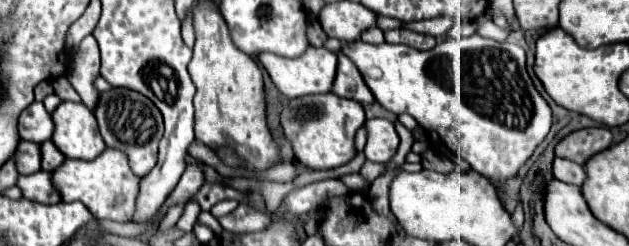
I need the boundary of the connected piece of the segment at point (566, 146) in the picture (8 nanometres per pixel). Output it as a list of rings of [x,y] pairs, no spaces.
[[[583,128],[583,130],[575,130],[575,132],[567,134],[555,146],[555,154],[559,158],[567,158],[577,164],[585,164],[587,158],[609,148],[611,140],[613,140],[613,136],[607,128]]]

